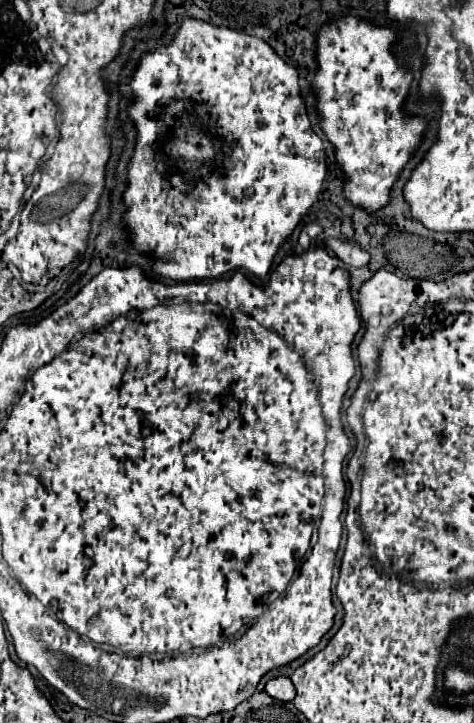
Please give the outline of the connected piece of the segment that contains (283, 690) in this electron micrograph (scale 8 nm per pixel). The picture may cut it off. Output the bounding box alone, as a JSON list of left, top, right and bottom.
[266,675,296,701]

